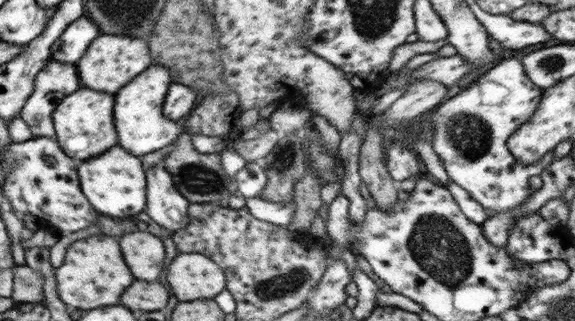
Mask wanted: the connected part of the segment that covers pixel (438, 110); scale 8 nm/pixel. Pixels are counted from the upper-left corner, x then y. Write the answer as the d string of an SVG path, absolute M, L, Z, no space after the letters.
M508 58L499 63L495 62L480 73L468 87L456 90L430 113L428 121L431 124L430 142L449 179L466 189L472 199L476 199L484 209L493 209L500 213L519 208L519 205L534 193L530 190L530 177L542 174L554 161L552 151L532 165L524 165L510 153L507 146L510 135L519 125L531 120L532 114L538 109L543 93L540 88L526 75L520 60Z

